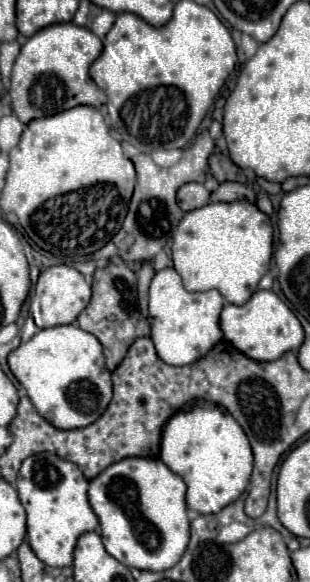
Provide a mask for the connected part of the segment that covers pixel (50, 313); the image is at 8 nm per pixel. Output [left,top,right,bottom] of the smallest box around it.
[30,264,90,328]

